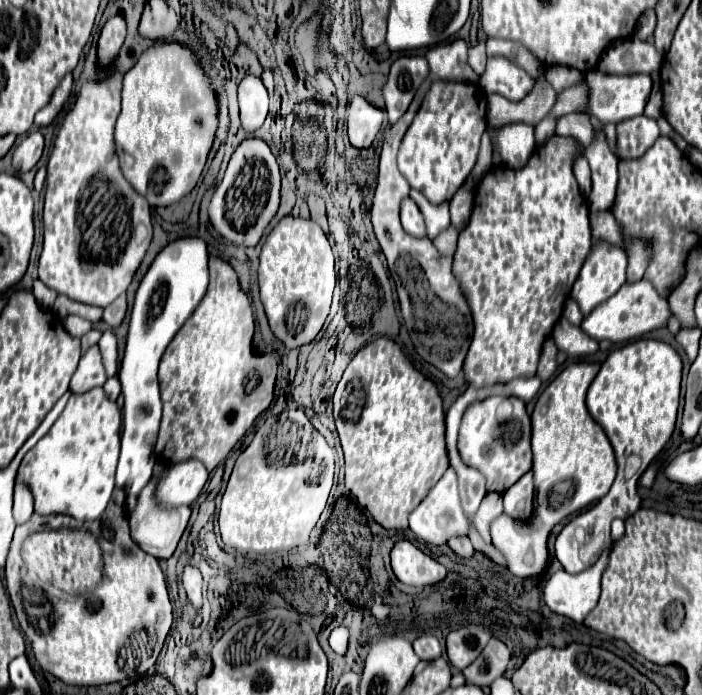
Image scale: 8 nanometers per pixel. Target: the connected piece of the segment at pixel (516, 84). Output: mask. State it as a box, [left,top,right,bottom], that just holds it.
[479,58,535,102]

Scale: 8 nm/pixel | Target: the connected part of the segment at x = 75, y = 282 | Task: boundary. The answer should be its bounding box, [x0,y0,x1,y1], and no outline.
[39,74,153,306]

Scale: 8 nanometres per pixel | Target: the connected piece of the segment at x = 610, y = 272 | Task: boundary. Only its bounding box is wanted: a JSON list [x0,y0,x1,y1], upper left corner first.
[571,240,627,316]

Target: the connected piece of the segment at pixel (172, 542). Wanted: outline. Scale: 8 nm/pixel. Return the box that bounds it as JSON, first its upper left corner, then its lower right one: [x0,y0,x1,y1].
[129,478,191,560]

